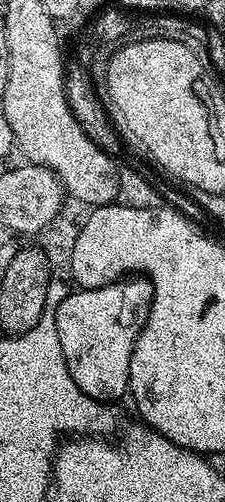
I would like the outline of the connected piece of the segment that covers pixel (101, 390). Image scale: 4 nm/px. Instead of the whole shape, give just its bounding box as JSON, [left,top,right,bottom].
[54,277,153,403]

